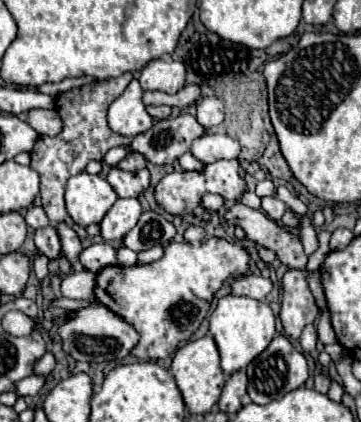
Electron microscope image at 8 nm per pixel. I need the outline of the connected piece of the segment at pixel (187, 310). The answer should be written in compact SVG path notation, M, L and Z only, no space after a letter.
M212 237L200 245L170 241L164 257L150 265L116 265L102 269L96 279L96 297L140 333L132 355L158 361L174 355L174 351L194 335L210 309L210 301L206 299L212 299L226 279L246 275L250 261L242 245L220 237Z

